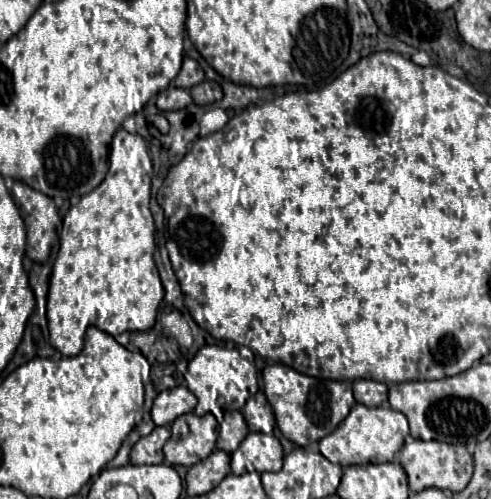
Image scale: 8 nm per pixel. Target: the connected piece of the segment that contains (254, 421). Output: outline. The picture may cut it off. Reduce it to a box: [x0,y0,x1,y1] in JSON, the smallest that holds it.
[243,391,275,433]

